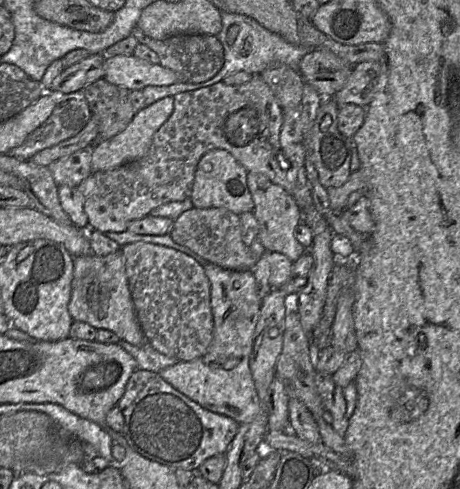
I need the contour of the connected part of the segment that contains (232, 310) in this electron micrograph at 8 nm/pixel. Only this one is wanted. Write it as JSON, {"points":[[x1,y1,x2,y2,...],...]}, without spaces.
{"points":[[209,262,203,265,210,282,213,339,205,355,192,361,179,361,158,374,176,390,203,408,228,416,238,424,251,422,261,411,253,377,250,355,260,317,261,298,251,270,233,271]]}

